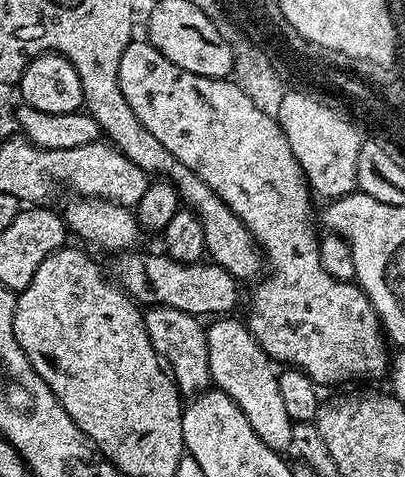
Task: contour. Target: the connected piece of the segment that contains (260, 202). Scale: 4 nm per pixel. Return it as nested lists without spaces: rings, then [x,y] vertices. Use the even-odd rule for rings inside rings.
[[[133,40],[127,45],[125,52],[121,52],[119,79],[121,80],[121,92],[125,92],[125,100],[129,100],[129,108],[133,108],[133,113],[137,115],[137,120],[141,120],[141,124],[145,124],[145,128],[149,128],[149,132],[153,132],[153,136],[157,136],[157,140],[161,140],[161,144],[165,144],[165,148],[169,148],[169,152],[173,152],[173,156],[177,161],[185,164],[185,168],[189,168],[197,176],[201,176],[201,180],[205,180],[205,184],[209,184],[209,188],[213,188],[213,192],[217,192],[217,196],[221,196],[223,203],[242,220],[245,228],[249,228],[249,232],[255,238],[255,243],[262,249],[269,269],[266,271],[265,276],[260,277],[254,283],[254,286],[256,285],[255,291],[251,294],[251,303],[247,306],[245,321],[249,332],[255,337],[257,344],[261,344],[263,351],[271,357],[272,362],[282,364],[287,368],[303,370],[323,388],[335,386],[338,382],[351,382],[354,378],[379,378],[383,373],[384,377],[389,370],[389,354],[387,358],[389,342],[385,337],[379,313],[375,311],[373,304],[367,299],[365,291],[354,281],[343,281],[334,278],[322,266],[321,256],[319,255],[321,234],[315,231],[317,210],[315,214],[314,208],[311,207],[313,191],[311,186],[308,185],[307,177],[303,174],[298,160],[294,158],[293,149],[289,146],[289,140],[276,122],[276,119],[266,115],[265,112],[261,112],[257,104],[253,104],[249,96],[234,81],[227,78],[197,76],[193,72],[185,72],[185,68],[177,68],[177,64],[173,64],[173,60],[169,60],[161,52],[157,52],[157,48],[146,40],[140,40],[140,42],[139,40]]]

